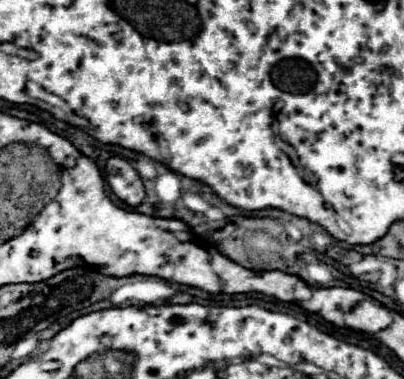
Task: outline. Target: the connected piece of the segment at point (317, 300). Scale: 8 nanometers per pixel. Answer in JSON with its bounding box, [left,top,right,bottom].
[299,287,365,327]

